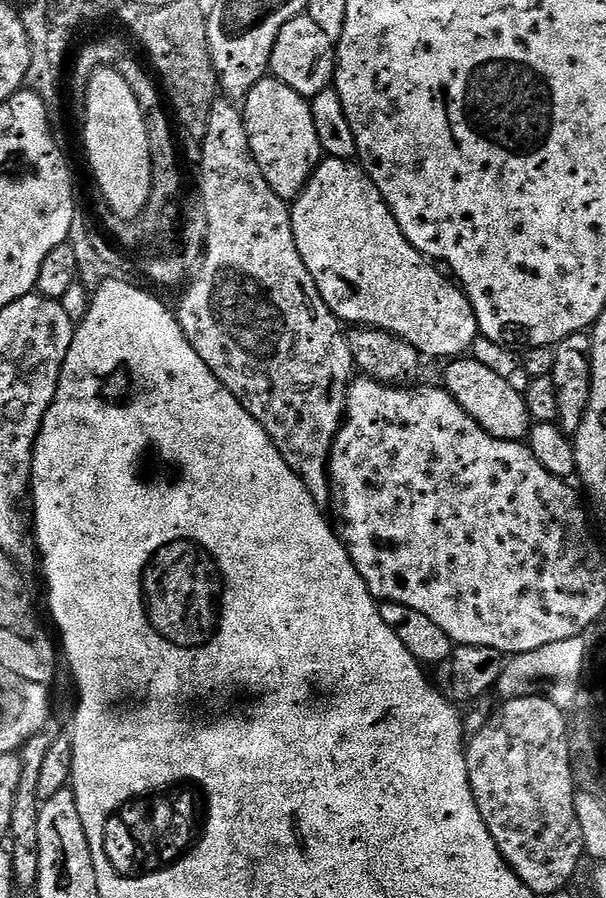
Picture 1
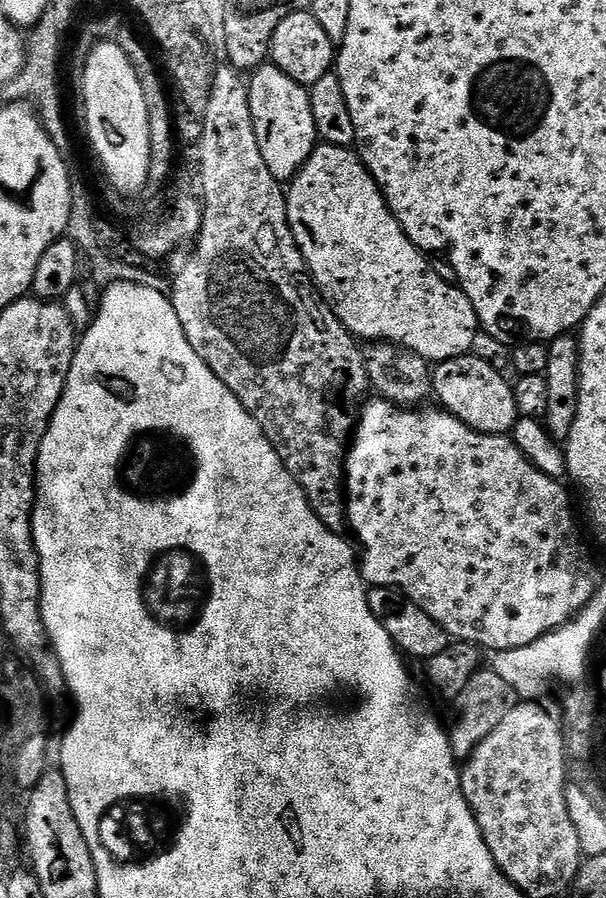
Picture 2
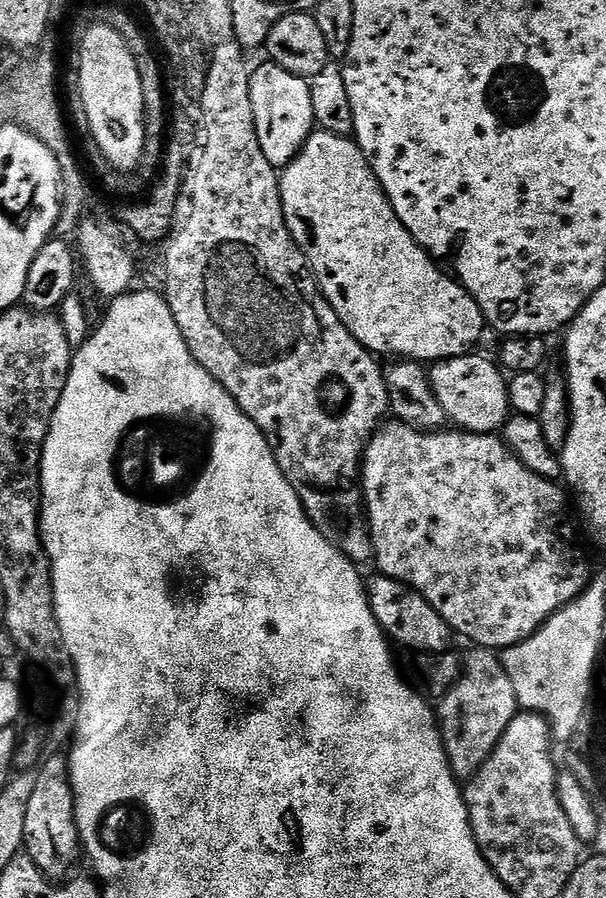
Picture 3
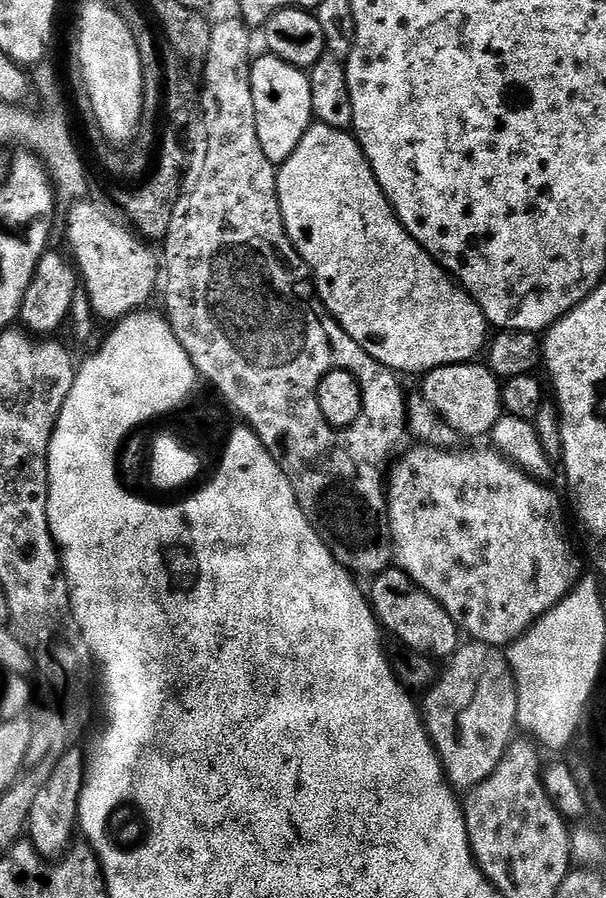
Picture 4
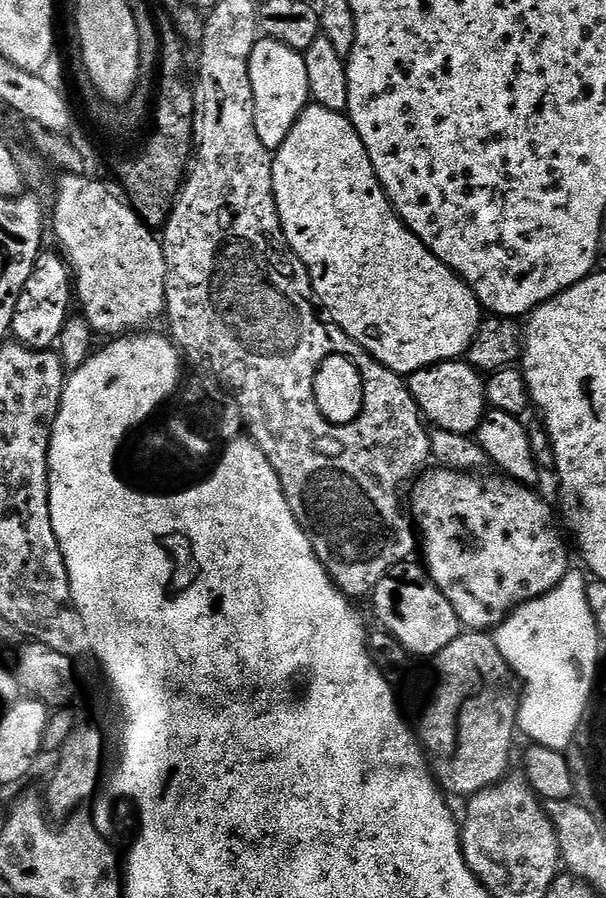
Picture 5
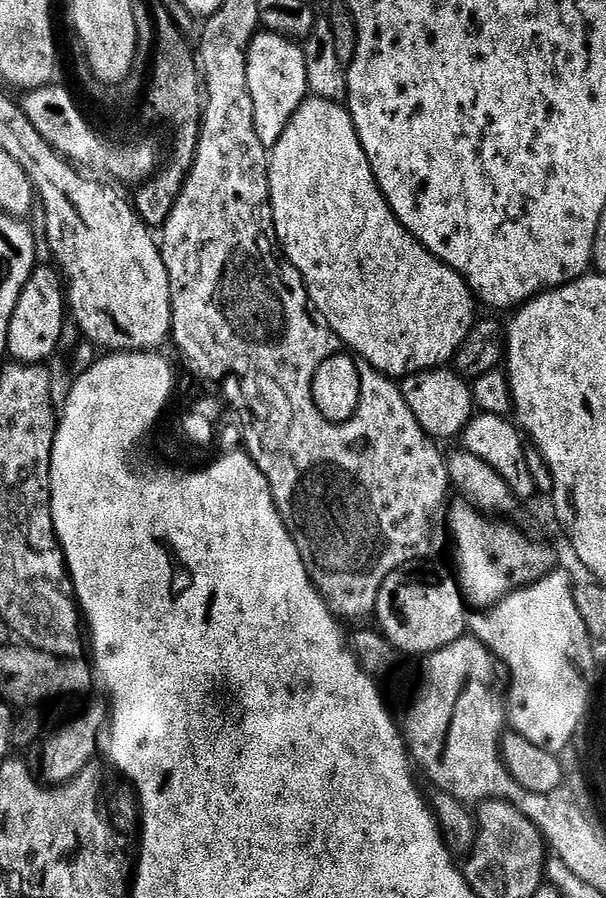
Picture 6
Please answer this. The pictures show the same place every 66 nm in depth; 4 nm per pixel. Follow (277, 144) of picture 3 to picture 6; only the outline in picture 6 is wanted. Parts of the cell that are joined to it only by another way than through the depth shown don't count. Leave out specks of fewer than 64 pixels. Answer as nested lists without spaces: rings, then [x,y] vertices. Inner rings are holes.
[[[261,31],[248,46],[246,78],[250,86],[250,98],[254,102],[254,130],[262,146],[270,150],[278,138],[282,138],[282,130],[286,130],[290,118],[294,118],[298,106],[302,106],[302,102],[310,96],[303,47],[295,40]]]

